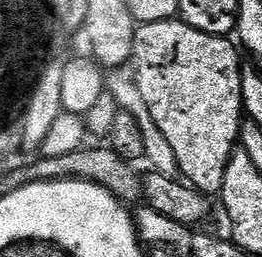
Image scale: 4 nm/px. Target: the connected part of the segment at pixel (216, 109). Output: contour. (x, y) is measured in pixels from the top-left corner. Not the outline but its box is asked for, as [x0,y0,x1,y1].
[130,20,245,196]

